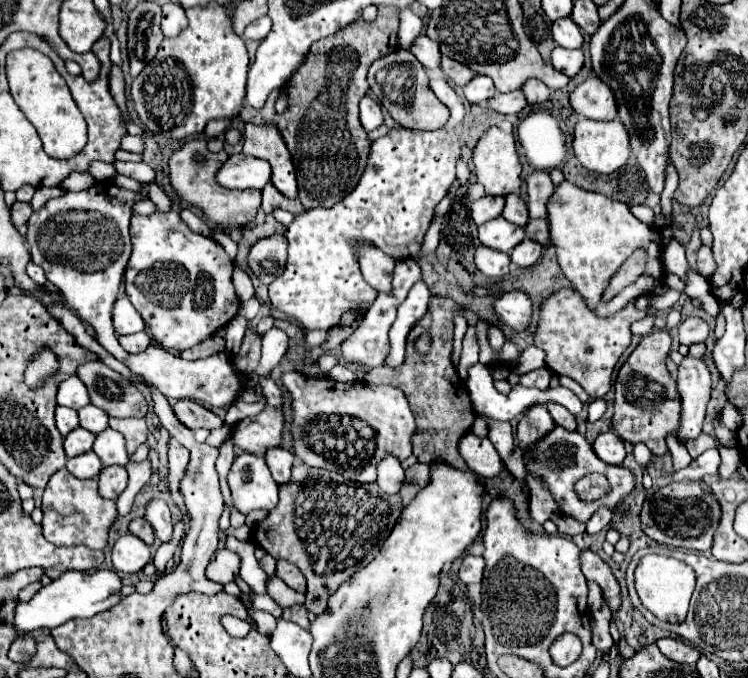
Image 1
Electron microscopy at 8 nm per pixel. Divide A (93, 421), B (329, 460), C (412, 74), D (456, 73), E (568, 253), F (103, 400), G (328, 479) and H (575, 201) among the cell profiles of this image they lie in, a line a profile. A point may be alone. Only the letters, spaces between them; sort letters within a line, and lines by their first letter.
A
B
C
D
E H
F
G

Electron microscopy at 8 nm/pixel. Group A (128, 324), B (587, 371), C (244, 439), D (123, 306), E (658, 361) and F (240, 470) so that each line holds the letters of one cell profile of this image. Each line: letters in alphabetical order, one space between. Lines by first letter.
A D
B
C
E
F

